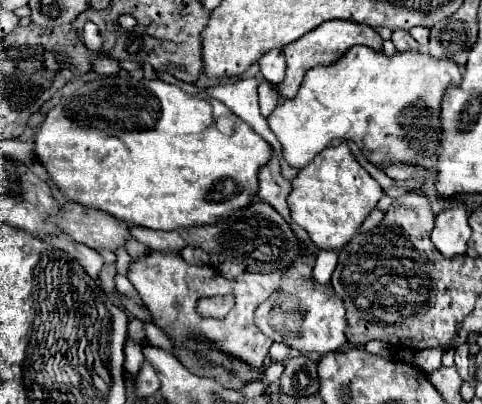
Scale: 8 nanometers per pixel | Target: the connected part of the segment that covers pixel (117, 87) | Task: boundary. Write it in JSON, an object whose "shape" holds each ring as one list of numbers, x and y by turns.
{"shape":[[113,74,101,80,95,80,87,84,91,90,83,96,71,96,71,100,61,100,55,108,49,110,47,118,39,126,37,132,37,142,35,142,35,154,39,162,45,166,49,178,55,182,59,190,65,192,67,200,85,204,89,208,103,210,119,220,125,220,129,224,145,226,145,228,155,228,155,230,173,230,173,228,187,228,187,226,205,226,205,224,215,224,219,218,225,218,233,214,239,208,245,208,251,204,253,196,259,192,259,180,257,174,259,170,269,162,271,158,271,146,253,132,253,128,235,116,225,104,219,100,211,100,207,96,191,96,183,92,181,88,161,82,161,80,147,80,147,78,133,78,127,74]]}

